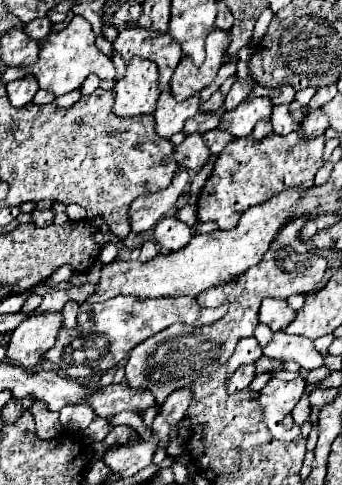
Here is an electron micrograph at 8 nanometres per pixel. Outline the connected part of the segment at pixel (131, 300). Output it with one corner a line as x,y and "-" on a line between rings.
114,297
104,303
92,305
86,313
78,313
76,329
62,329
54,347
44,355
44,359
56,363
68,377
88,377
94,371
100,371
100,363
120,363
140,341
148,339
152,333
170,327
172,323
188,323
196,325
202,307
194,297
154,297
154,299
138,299
138,297

